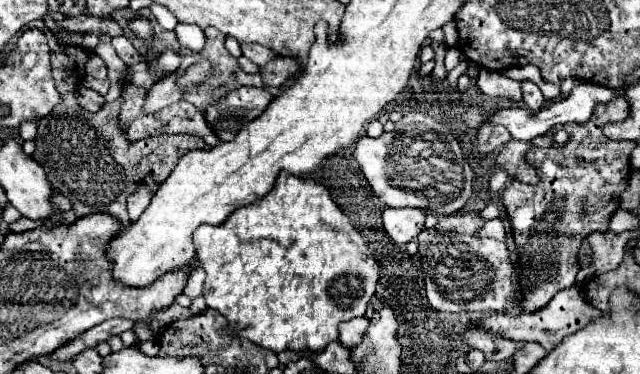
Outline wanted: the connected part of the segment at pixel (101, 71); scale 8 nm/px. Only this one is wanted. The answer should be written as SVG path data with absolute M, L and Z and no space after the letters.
M91 55L89 61L87 61L87 65L85 65L85 73L91 75L91 77L95 77L95 79L105 79L107 77L107 67L105 67L105 63L103 63L101 57Z

